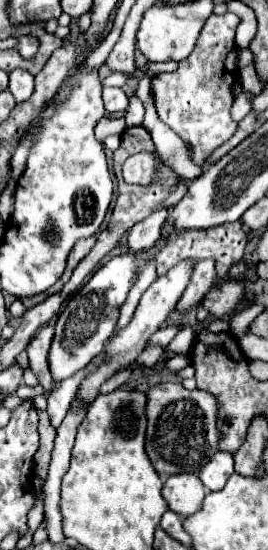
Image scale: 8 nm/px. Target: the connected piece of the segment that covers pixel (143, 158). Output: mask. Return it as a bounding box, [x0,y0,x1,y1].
[123,153,157,185]

